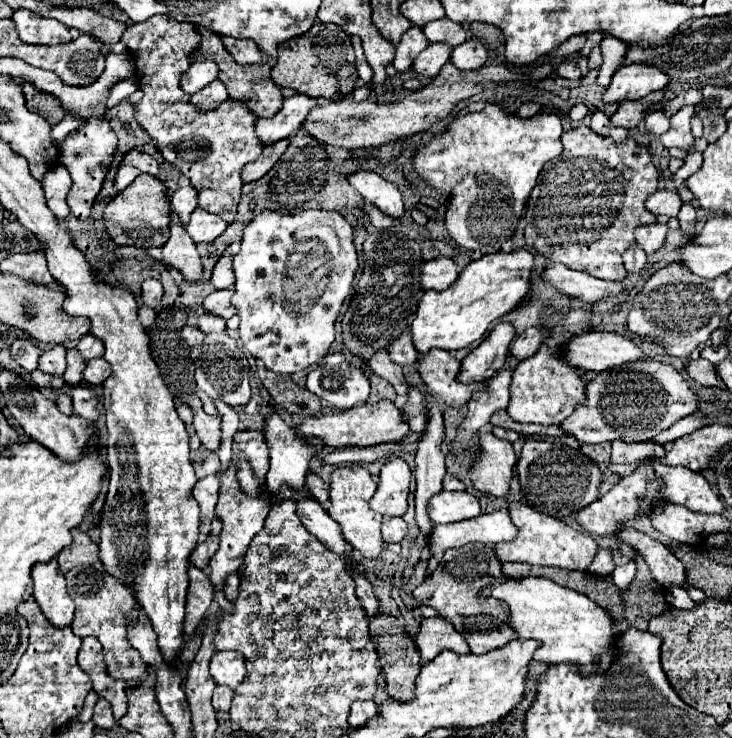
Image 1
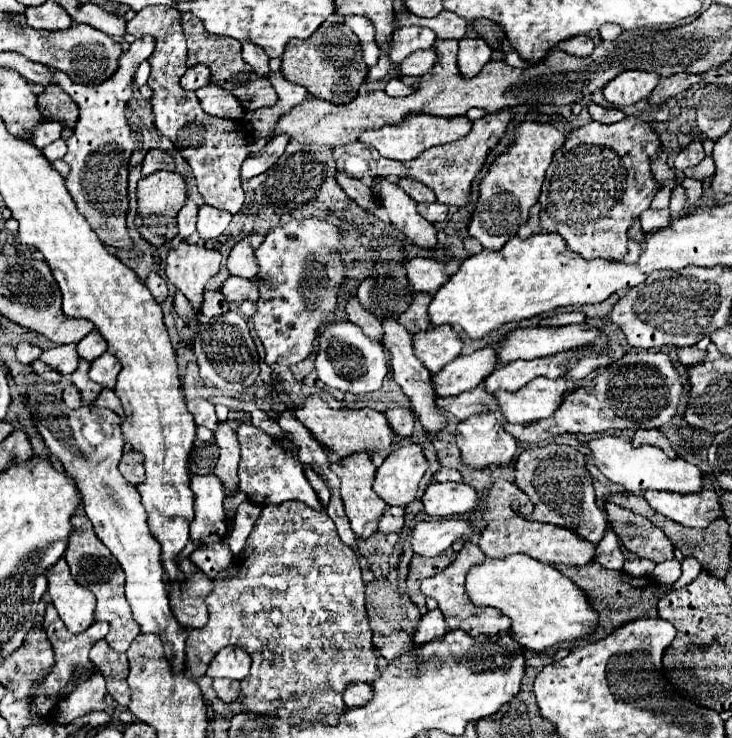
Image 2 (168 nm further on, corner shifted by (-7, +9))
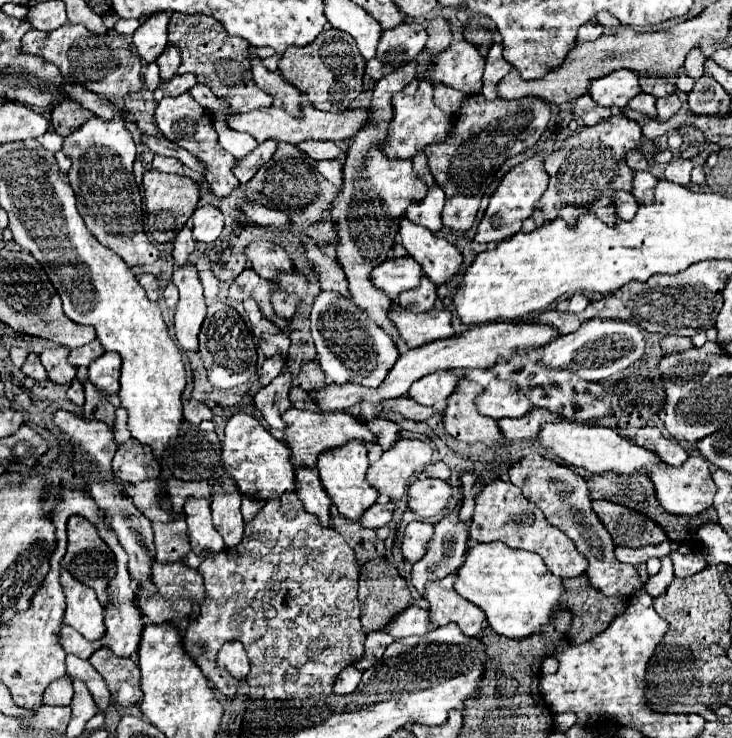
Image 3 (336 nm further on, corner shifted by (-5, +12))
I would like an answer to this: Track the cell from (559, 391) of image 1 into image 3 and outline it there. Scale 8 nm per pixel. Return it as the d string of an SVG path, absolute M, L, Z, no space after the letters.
M492 380L476 398L476 408L488 418L502 420L524 416L528 410L532 410L532 404L520 390L514 388L514 384Z

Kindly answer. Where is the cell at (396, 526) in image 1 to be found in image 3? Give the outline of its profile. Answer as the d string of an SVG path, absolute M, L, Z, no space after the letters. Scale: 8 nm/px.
M376 502L362 514L362 518L358 522L364 528L376 530L376 528L382 528L382 526L386 526L390 522L392 512L394 512L394 504L392 502L388 502L388 504L378 504Z

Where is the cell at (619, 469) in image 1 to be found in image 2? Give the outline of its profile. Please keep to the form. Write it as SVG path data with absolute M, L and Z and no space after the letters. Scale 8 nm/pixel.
M600 437L586 443L588 449L594 455L596 467L602 471L604 477L608 477L612 483L622 485L630 493L644 493L646 489L658 489L658 491L676 491L676 493L700 493L702 491L702 479L704 473L698 469L698 465L688 463L682 457L668 459L658 447L632 447L630 441L622 437Z

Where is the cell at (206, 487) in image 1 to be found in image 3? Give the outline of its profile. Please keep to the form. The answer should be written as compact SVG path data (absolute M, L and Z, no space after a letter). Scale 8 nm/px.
M188 498L184 504L184 514L188 524L188 540L194 554L202 556L206 550L220 552L224 548L224 540L212 524L208 500Z

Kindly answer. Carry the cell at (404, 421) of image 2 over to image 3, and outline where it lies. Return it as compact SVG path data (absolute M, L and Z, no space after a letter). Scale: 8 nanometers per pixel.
M374 418L366 426L370 428L370 432L374 432L374 436L376 436L374 444L382 446L382 450L392 448L394 442L396 442L396 438L398 438L398 432L400 432L400 426L396 422L382 420L382 418Z

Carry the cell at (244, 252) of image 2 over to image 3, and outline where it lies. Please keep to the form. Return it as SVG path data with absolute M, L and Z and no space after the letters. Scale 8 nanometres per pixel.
M252 242L246 248L250 266L258 276L266 280L276 280L278 272L294 272L294 262L286 250L274 242Z

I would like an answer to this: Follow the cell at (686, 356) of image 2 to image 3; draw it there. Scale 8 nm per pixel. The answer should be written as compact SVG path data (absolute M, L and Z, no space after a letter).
M662 336L660 340L660 346L664 352L682 352L686 348L692 348L692 342L690 338L680 338L680 336Z

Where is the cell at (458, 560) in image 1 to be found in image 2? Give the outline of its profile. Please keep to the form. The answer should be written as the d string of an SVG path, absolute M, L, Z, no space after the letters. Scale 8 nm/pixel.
M468 541L458 551L454 563L450 563L440 573L436 573L436 575L432 575L432 577L428 577L428 579L422 581L422 593L426 597L432 597L432 599L438 601L438 607L440 607L440 611L446 617L446 625L450 629L462 629L462 631L466 631L472 637L478 637L478 635L496 635L500 631L510 631L510 619L506 615L502 615L500 611L496 611L492 607L476 607L468 599L468 593L466 593L466 587L464 587L464 579L466 579L468 571L472 567L476 567L478 563L482 563L484 559L486 557L480 551L480 547L476 543L472 543L472 541Z

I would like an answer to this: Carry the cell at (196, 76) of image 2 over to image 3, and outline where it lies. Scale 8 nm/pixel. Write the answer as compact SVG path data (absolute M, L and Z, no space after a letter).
M182 74L182 76L172 76L168 82L160 82L158 88L154 90L154 100L162 100L166 96L180 96L184 92L188 92L192 86L196 84L196 76L194 74Z

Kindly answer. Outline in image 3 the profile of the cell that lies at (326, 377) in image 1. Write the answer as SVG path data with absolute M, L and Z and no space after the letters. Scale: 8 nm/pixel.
M322 290L314 298L310 322L312 338L320 354L320 366L328 382L356 382L378 388L400 356L394 340L390 340L390 336L378 324L372 324L372 320L354 304L352 296Z

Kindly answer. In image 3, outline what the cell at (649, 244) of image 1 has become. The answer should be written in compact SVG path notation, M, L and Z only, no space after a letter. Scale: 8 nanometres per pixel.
M636 172L634 174L634 190L632 194L638 198L638 200L644 200L648 202L652 192L654 192L654 186L656 186L658 178L652 176L650 172Z

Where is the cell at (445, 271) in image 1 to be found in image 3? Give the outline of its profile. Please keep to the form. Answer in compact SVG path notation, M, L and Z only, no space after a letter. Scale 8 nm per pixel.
M406 256L406 258L388 258L386 262L382 262L378 268L374 268L370 280L378 290L386 292L386 296L396 298L402 290L418 286L422 276L424 276L422 266L416 264L412 256Z

